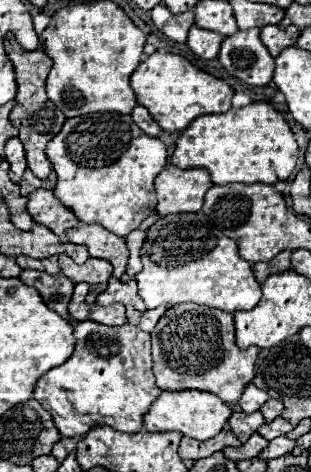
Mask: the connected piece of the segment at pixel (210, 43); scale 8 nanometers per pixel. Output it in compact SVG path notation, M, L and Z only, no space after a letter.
M196 24L190 28L188 32L188 48L200 56L200 58L216 58L218 56L218 50L220 50L220 44L222 44L222 36L218 36L218 32L210 32L210 30L202 30L198 28Z

